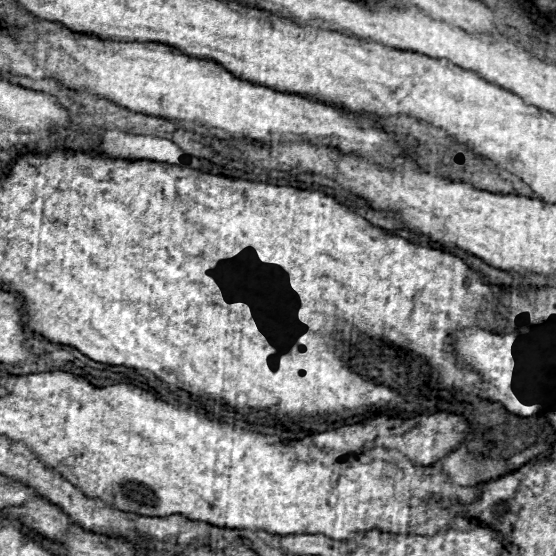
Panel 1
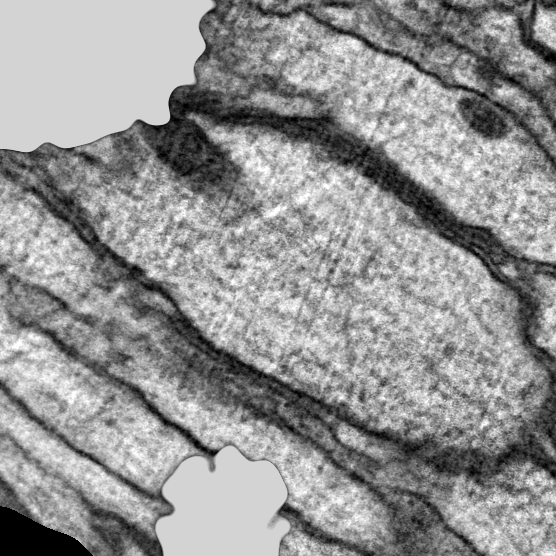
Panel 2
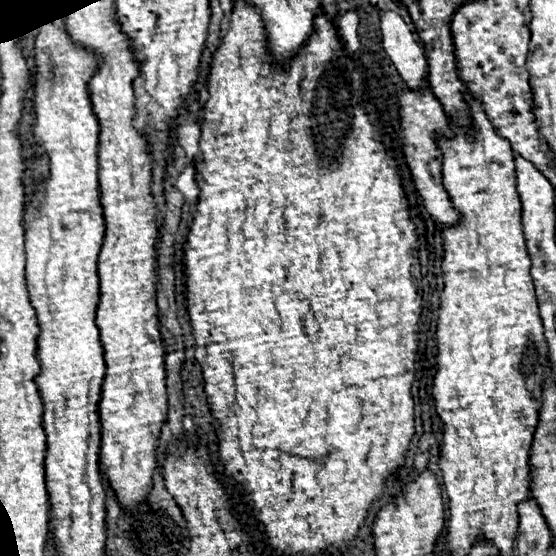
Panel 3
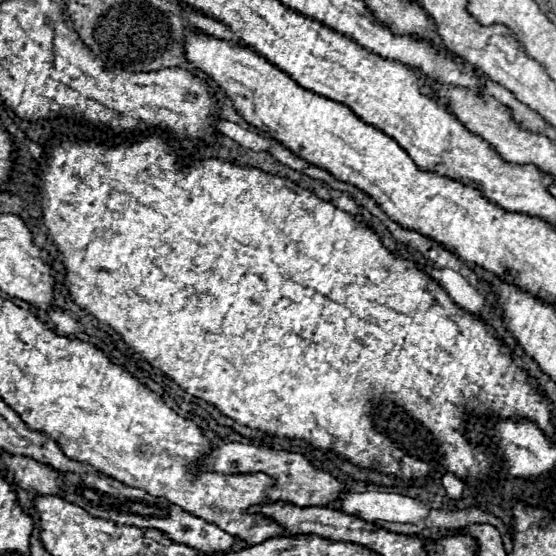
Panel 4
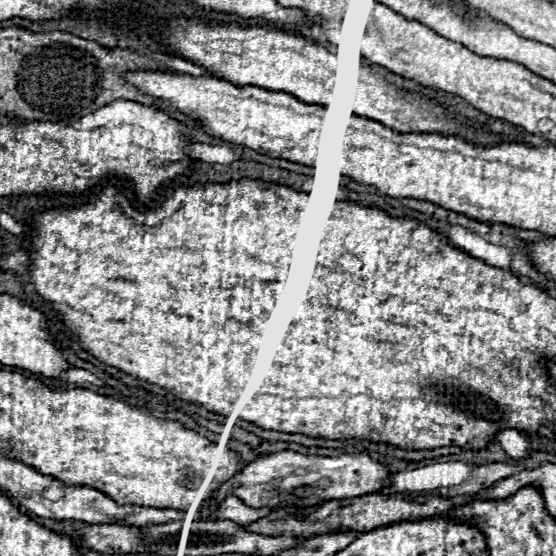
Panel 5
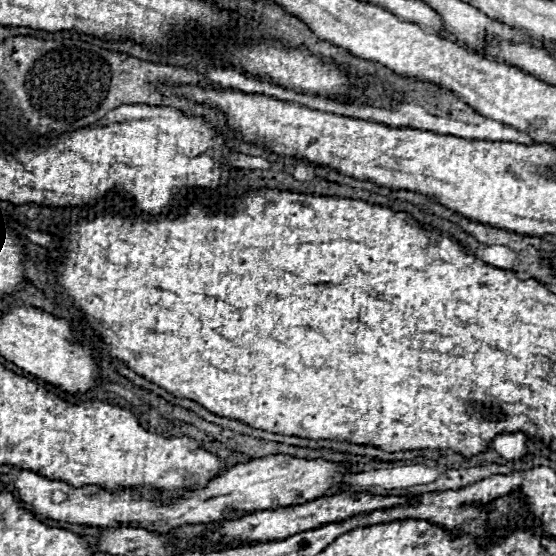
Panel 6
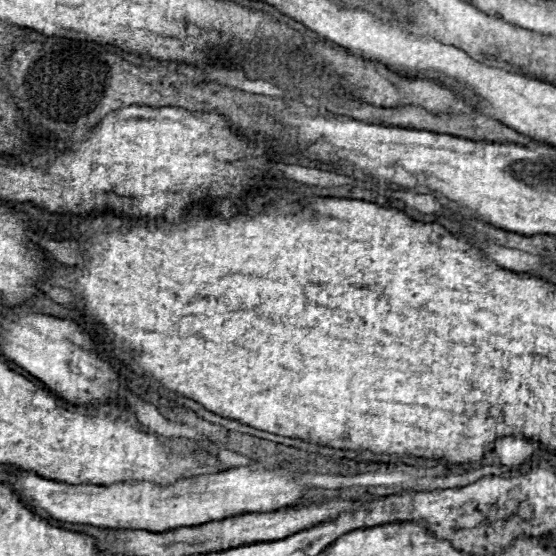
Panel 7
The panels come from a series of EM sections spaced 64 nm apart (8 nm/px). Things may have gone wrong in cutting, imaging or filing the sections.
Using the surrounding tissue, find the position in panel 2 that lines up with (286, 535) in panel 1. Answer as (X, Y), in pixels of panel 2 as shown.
(349, 31)

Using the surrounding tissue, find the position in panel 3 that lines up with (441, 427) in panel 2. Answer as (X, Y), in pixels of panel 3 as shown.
(252, 497)

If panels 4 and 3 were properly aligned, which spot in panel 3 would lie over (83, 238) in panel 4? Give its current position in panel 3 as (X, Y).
(353, 463)

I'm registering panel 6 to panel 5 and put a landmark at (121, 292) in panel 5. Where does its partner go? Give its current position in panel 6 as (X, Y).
(133, 295)

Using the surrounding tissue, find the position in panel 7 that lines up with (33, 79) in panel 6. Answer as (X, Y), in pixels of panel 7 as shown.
(33, 79)

